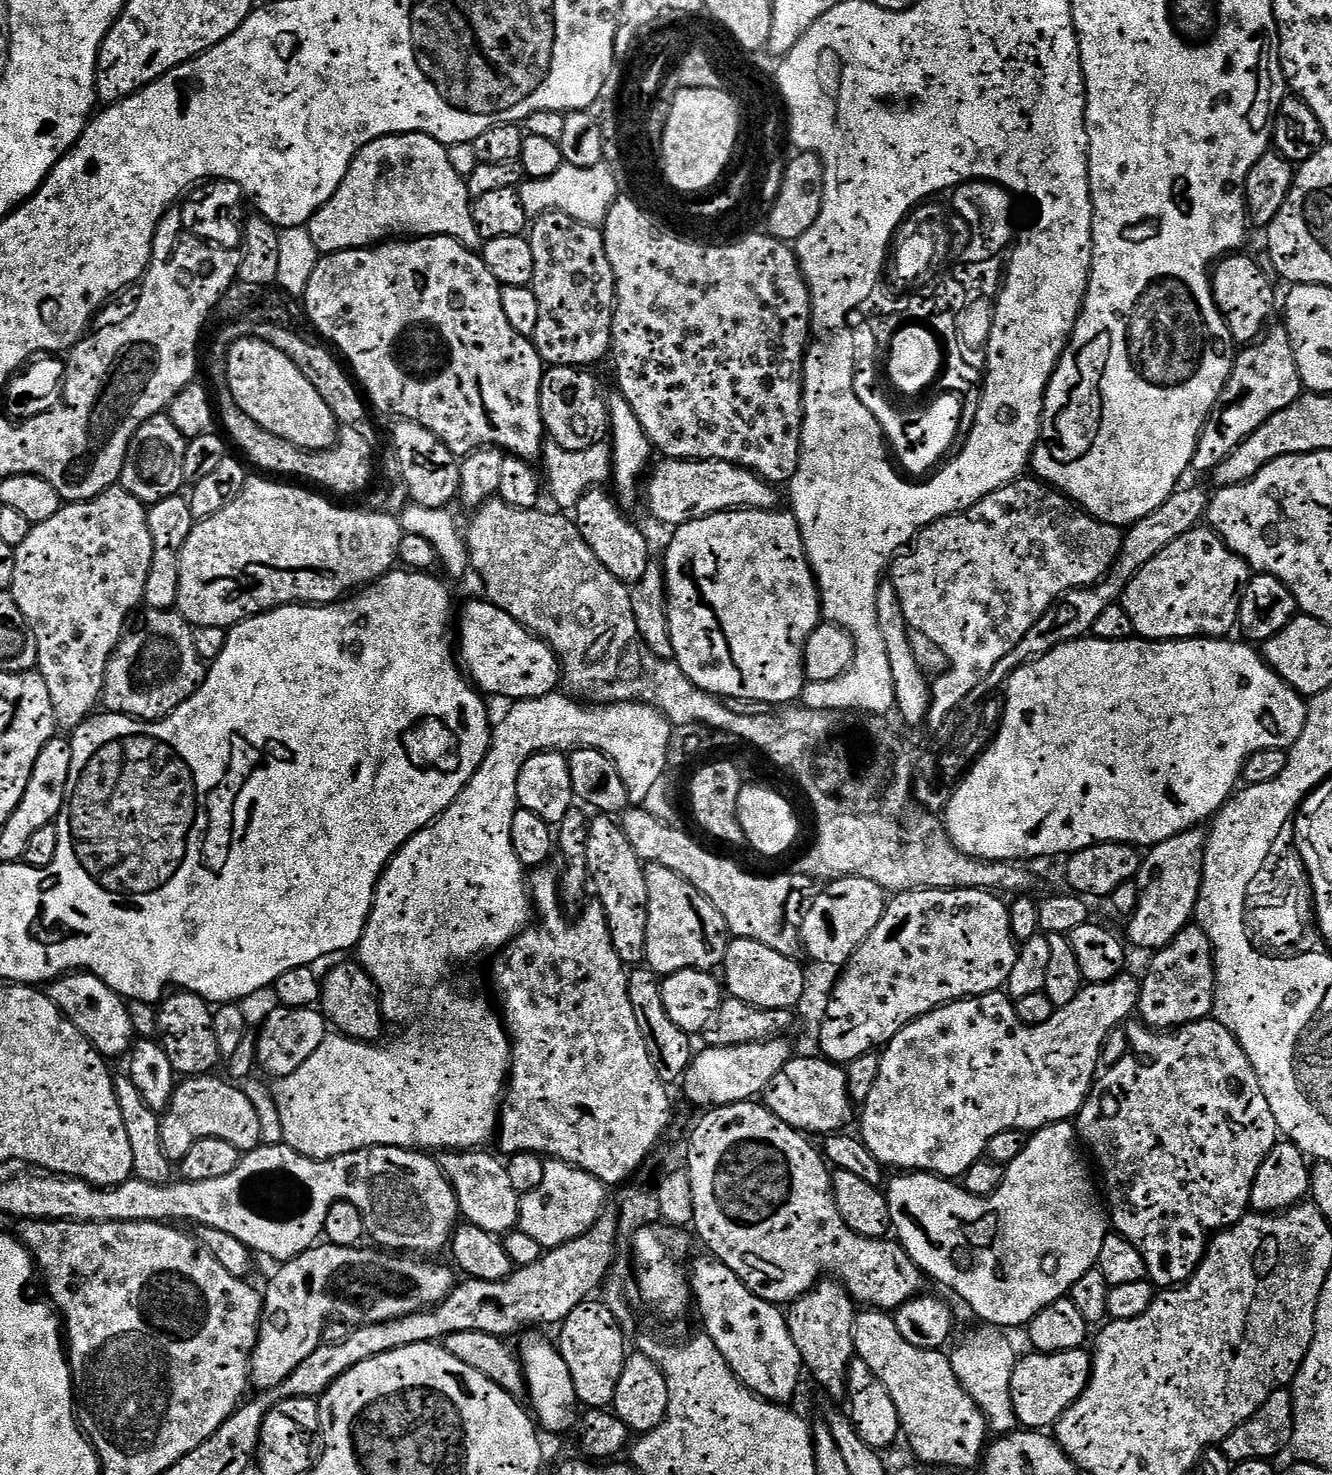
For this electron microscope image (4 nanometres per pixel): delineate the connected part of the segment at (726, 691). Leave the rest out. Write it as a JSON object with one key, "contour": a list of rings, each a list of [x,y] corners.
{"contour":[[[742,508],[730,512],[716,512],[694,522],[686,522],[675,529],[672,541],[662,556],[665,574],[665,586],[668,589],[669,636],[673,642],[674,659],[678,667],[704,692],[711,696],[727,698],[729,701],[757,700],[757,705],[788,706],[799,701],[804,694],[806,677],[804,675],[804,651],[808,639],[818,625],[822,623],[820,611],[820,588],[816,585],[816,576],[808,561],[808,555],[802,542],[802,534],[795,516],[788,510],[763,512],[757,508]]]}

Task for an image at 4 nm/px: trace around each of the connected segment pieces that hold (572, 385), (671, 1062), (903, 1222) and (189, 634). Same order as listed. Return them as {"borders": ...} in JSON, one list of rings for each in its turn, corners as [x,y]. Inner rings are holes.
{"borders":[[[[549,367],[542,378],[540,413],[545,433],[552,442],[568,451],[589,450],[610,436],[609,393],[604,392],[599,378],[590,373],[578,368]]],[[[636,966],[628,973],[628,989],[630,1000],[634,1006],[634,1018],[638,1018],[638,1030],[642,1030],[642,1038],[650,1050],[650,1058],[654,1062],[654,1070],[658,1070],[658,1078],[666,1085],[683,1081],[684,1075],[692,1065],[694,1047],[693,1037],[682,1031],[674,1022],[670,1022],[670,1014],[666,1014],[666,1005],[662,1003],[661,977],[647,966]]],[[[1072,1122],[1047,1124],[1045,1128],[1036,1129],[1035,1132],[1028,1136],[1028,1145],[1024,1147],[1024,1152],[1018,1154],[1018,1158],[1014,1158],[1014,1162],[1006,1165],[1002,1186],[998,1186],[998,1190],[994,1190],[994,1194],[986,1197],[970,1194],[959,1183],[943,1176],[933,1176],[930,1172],[915,1171],[893,1175],[896,1177],[893,1180],[891,1177],[887,1181],[886,1195],[888,1205],[890,1206],[892,1232],[895,1239],[907,1250],[910,1258],[914,1258],[914,1262],[922,1269],[929,1281],[937,1280],[938,1283],[945,1284],[948,1288],[953,1288],[972,1307],[973,1314],[978,1319],[984,1320],[980,1322],[988,1326],[995,1326],[1000,1330],[1016,1328],[1019,1324],[1021,1326],[1031,1324],[1032,1320],[1043,1308],[1050,1306],[1056,1300],[1065,1299],[1071,1293],[1074,1282],[1078,1282],[1078,1278],[1082,1278],[1082,1274],[1086,1274],[1091,1268],[1097,1267],[1100,1251],[1102,1250],[1102,1242],[1110,1234],[1109,1213],[1102,1203],[1102,1196],[1098,1191],[1097,1181],[1096,1184],[1092,1181],[1092,1176],[1088,1173],[1088,1168],[1084,1165],[1083,1158],[1076,1153],[1077,1140],[1078,1133],[1075,1123]]],[[[145,607],[131,621],[130,630],[125,631],[116,653],[110,658],[104,679],[103,707],[109,712],[132,716],[135,720],[153,721],[163,720],[178,706],[182,706],[182,702],[189,700],[204,685],[206,675],[206,661],[195,649],[193,629],[193,625],[189,624],[179,611]]]]}

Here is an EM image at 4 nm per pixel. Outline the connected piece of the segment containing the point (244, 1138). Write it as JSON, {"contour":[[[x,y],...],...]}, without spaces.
{"contour":[[[216,1074],[181,1079],[170,1106],[160,1121],[161,1143],[165,1155],[172,1162],[182,1161],[190,1146],[194,1146],[194,1142],[202,1142],[202,1138],[222,1138],[222,1142],[230,1142],[230,1146],[234,1146],[242,1154],[261,1147],[265,1137],[263,1138],[264,1124],[260,1121],[260,1112],[240,1088],[243,1087],[227,1079],[219,1080]]]}

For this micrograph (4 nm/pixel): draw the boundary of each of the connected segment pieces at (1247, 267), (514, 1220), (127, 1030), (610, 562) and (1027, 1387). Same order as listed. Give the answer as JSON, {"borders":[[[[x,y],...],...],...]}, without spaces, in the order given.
{"borders":[[[[1229,254],[1215,265],[1212,272],[1212,293],[1218,310],[1224,315],[1226,326],[1237,345],[1247,346],[1257,343],[1269,327],[1272,307],[1277,307],[1278,296],[1272,289],[1273,277],[1260,269],[1256,260],[1245,254]]],[[[448,1150],[441,1156],[444,1157],[439,1157],[438,1163],[444,1171],[444,1177],[452,1183],[452,1189],[455,1190],[458,1198],[461,1217],[467,1223],[493,1234],[508,1232],[519,1225],[521,1195],[514,1190],[514,1185],[510,1182],[507,1163],[503,1159],[500,1161],[499,1155],[491,1156],[488,1150]]],[[[86,971],[73,972],[47,985],[46,995],[52,999],[54,1006],[58,1006],[63,1016],[74,1022],[74,1026],[78,1026],[80,1033],[96,1047],[96,1051],[101,1056],[111,1058],[122,1055],[123,1057],[133,1047],[136,1031],[130,1022],[128,1004],[123,996],[110,990],[110,986],[102,982],[102,978]]],[[[596,487],[585,493],[575,508],[574,519],[582,538],[586,538],[586,546],[594,550],[594,558],[598,558],[598,562],[602,562],[602,566],[606,566],[614,578],[633,586],[642,578],[650,561],[648,540],[640,533],[638,525],[631,524],[624,517],[625,509],[604,491],[603,487]]],[[[1087,1347],[1065,1352],[1038,1352],[1021,1355],[1010,1378],[1010,1398],[1014,1402],[1017,1425],[1024,1430],[1051,1429],[1078,1402],[1092,1377],[1092,1352]]]]}

